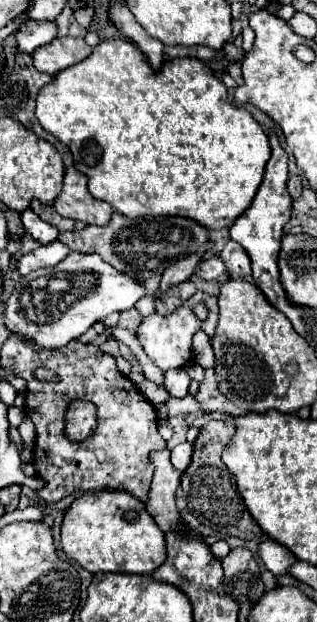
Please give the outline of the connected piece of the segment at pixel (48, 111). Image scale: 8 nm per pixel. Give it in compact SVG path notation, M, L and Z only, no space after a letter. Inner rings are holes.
M107 40L95 46L95 50L79 64L61 70L49 84L45 84L39 90L37 96L37 110L35 110L41 126L51 132L55 138L59 138L71 152L73 152L73 160L75 160L75 168L79 172L83 172L89 178L89 192L99 198L109 202L117 212L129 216L129 218L141 218L141 216L187 216L193 220L199 220L199 224L207 224L207 228L225 228L231 226L235 222L237 216L241 216L259 184L263 178L263 170L265 164L271 156L269 150L269 140L261 128L261 124L245 110L245 114L239 114L239 108L229 106L227 102L227 88L221 80L217 80L203 62L199 62L197 58L174 58L170 62L165 63L165 72L163 70L155 70L153 66L149 66L147 56L131 42L131 40Z

